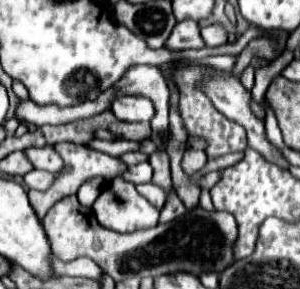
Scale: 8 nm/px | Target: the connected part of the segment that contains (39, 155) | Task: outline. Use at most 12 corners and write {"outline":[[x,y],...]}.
{"outline":[[52,145],[26,149],[36,169],[60,171],[64,161]]}

